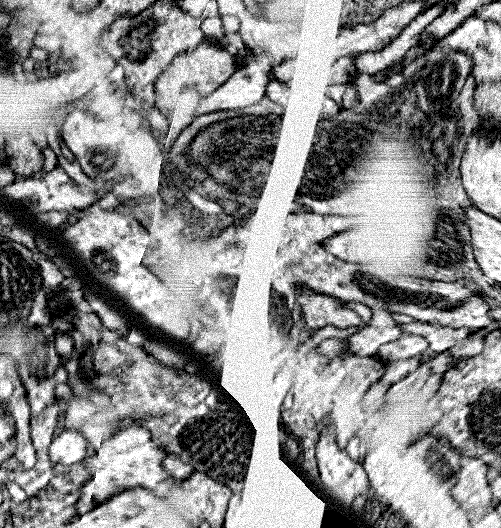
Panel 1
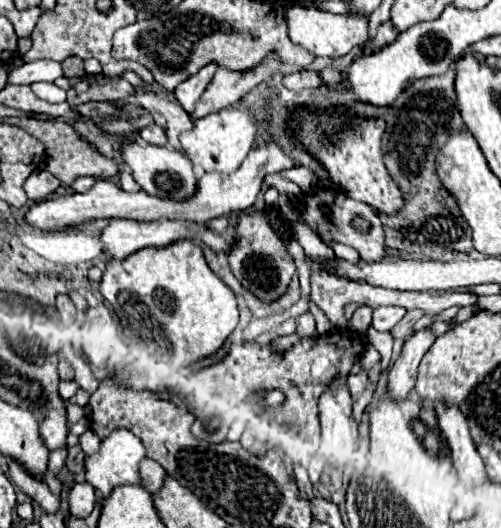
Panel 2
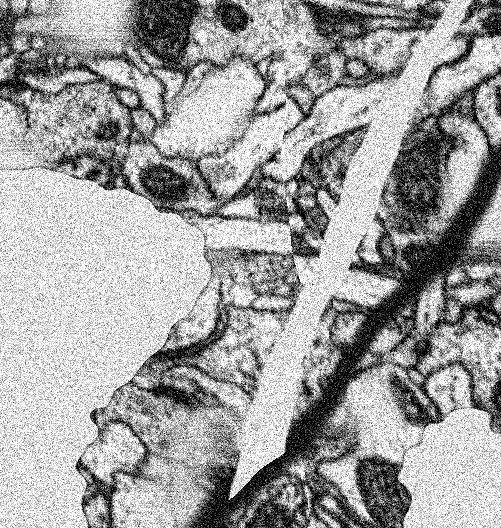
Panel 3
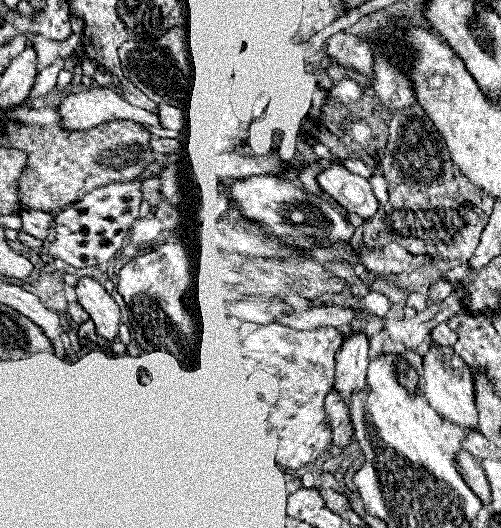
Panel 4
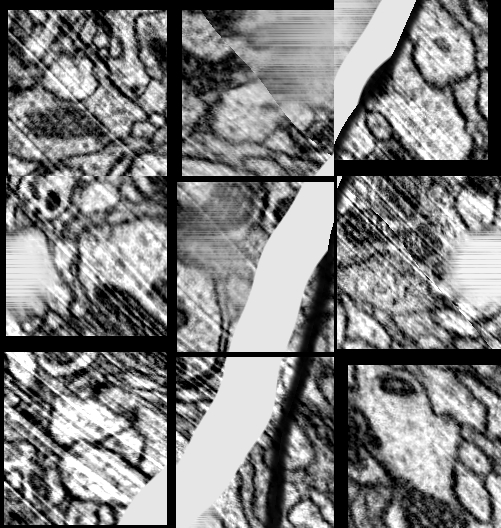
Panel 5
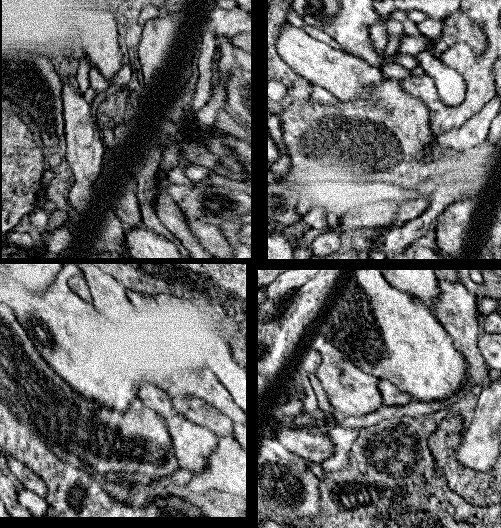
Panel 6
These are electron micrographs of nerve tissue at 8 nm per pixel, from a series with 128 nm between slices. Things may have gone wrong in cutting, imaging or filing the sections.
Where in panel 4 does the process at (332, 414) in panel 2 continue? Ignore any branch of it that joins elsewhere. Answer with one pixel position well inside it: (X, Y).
(352, 360)

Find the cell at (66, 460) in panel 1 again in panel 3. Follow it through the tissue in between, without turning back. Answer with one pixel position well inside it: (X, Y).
(94, 515)

